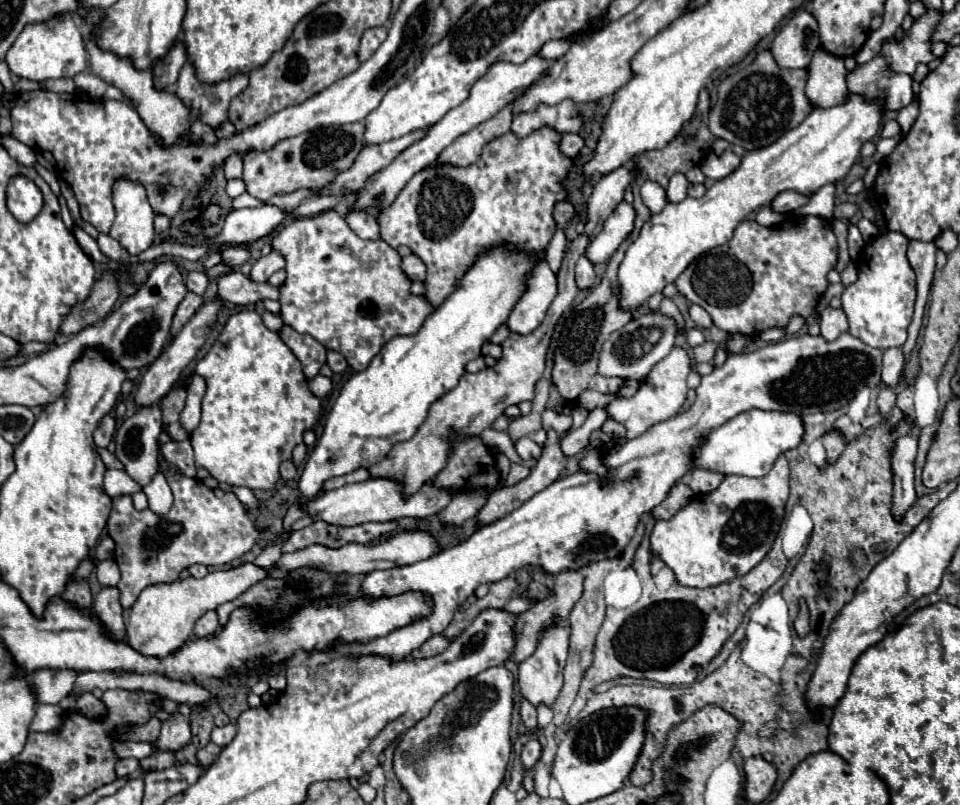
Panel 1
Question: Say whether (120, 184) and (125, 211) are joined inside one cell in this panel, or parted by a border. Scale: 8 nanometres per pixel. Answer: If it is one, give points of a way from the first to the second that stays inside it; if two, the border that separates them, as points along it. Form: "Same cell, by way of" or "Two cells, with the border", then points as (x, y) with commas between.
Same cell, by way of (129, 207)

